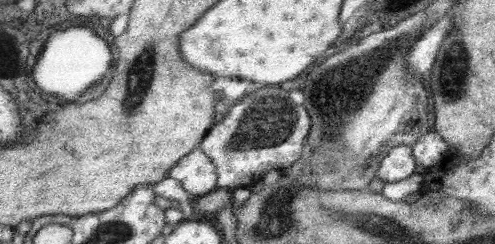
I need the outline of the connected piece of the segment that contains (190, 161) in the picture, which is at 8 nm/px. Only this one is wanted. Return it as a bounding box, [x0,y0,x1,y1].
[171,147,219,196]

